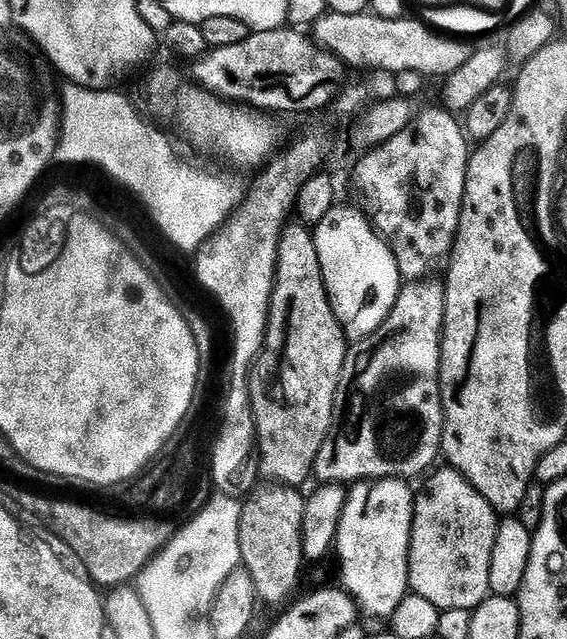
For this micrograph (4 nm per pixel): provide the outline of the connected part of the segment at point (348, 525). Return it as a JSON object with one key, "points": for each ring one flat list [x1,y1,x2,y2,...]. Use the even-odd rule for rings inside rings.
{"points":[[371,480,354,483,348,491,349,496,344,504,343,518,340,519,340,528,337,531,337,542,335,545,336,555,339,554,337,560,337,574,342,577,345,574,345,568,373,568,373,612,381,612,378,621,385,622,395,614,396,608,410,595,409,586,409,543,411,542,411,530,413,529,413,506,415,503,414,489,409,489,410,485,403,480]]}

